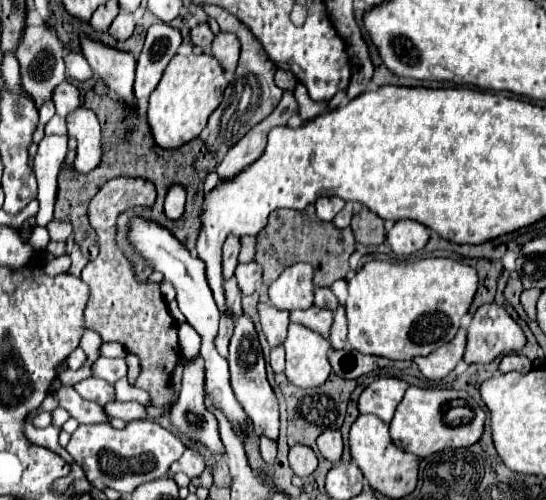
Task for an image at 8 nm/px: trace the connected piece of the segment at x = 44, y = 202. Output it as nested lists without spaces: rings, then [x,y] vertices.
[[[43,137],[37,145],[35,155],[35,175],[39,181],[39,213],[37,225],[45,227],[53,219],[55,207],[55,189],[57,189],[57,173],[67,155],[67,139],[65,137]]]

